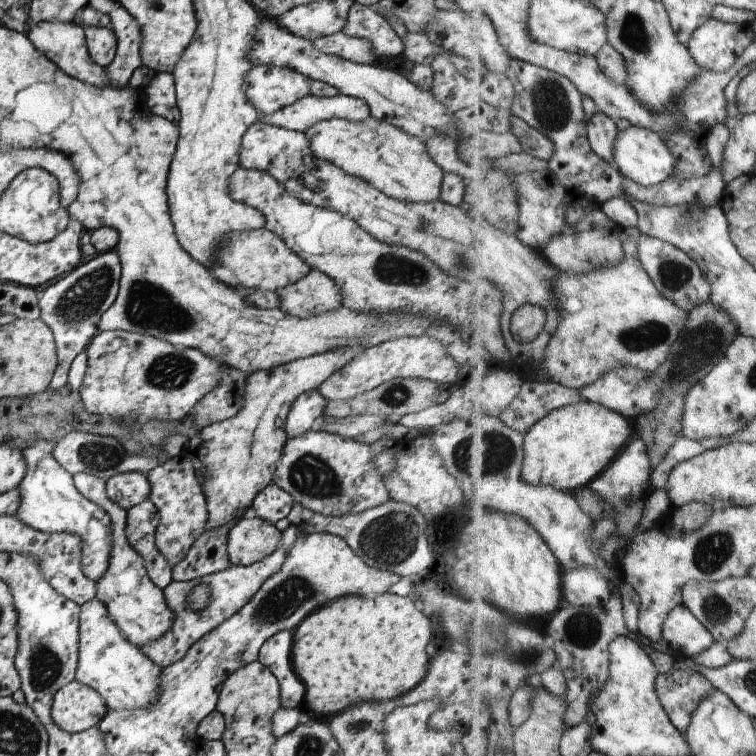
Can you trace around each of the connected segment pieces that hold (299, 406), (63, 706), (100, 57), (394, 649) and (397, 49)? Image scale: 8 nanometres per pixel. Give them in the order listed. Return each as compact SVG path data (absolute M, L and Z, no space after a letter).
M319 389L299 394L289 408L285 426L287 440L310 431L314 419L325 414L327 402L328 400L320 394Z
M76 680L60 687L51 704L52 720L62 730L75 734L98 726L108 711L96 690Z
M84 25L82 28L90 58L102 68L110 65L117 51L117 38L114 31L111 28L92 25Z
M384 593L373 598L343 596L327 602L307 616L293 634L291 659L295 673L305 686L303 709L330 716L361 702L385 701L412 690L426 674L426 644L430 638L430 620L416 609L413 597Z
M354 3L350 7L342 32L348 37L367 38L378 57L398 56L405 47L392 26L368 5Z

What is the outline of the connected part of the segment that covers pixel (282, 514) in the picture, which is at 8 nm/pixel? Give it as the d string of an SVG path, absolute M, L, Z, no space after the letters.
M272 482L254 497L250 514L276 524L280 519L287 518L293 501L290 494Z

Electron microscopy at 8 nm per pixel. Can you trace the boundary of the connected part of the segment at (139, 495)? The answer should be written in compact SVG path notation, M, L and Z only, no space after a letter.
M136 471L114 475L105 483L107 497L126 510L148 499L151 491L147 475Z

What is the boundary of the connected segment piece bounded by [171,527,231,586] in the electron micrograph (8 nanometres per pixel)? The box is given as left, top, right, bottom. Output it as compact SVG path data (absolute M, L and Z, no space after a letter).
M228 527L204 530L186 556L171 570L174 581L190 586L193 580L226 570L231 562L227 553Z

